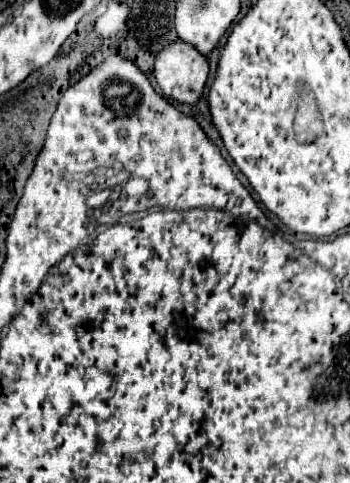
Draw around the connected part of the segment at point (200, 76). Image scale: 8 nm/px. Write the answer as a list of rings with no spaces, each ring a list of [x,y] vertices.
[[[177,40],[157,54],[153,74],[167,98],[181,104],[195,104],[205,88],[209,62],[195,46]]]

